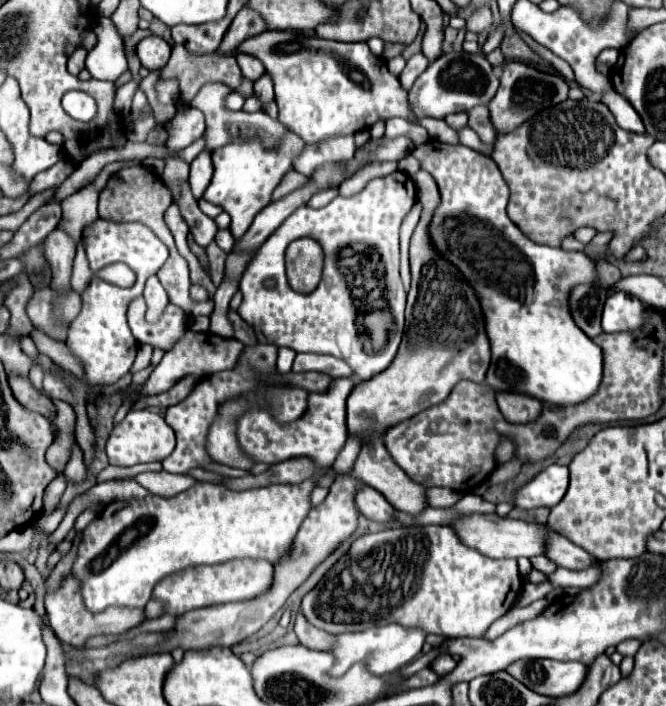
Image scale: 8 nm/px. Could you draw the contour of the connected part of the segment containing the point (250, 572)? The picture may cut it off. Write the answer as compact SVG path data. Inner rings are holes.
M240 558L240 560L216 564L216 566L198 566L198 568L188 568L184 572L172 574L154 588L152 596L164 602L164 608L168 614L184 614L186 608L204 608L204 606L254 598L256 594L262 594L264 590L268 590L272 582L272 574L274 574L274 568L268 560Z

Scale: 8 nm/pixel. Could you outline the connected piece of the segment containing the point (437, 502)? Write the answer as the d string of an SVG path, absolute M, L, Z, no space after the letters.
M426 488L426 504L432 508L450 508L460 498L462 494L450 488Z

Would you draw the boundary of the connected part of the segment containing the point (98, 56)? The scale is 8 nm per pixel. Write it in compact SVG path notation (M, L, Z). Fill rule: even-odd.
M100 18L94 26L94 32L98 36L98 42L88 52L86 68L92 74L92 78L114 82L128 68L123 40L108 18Z

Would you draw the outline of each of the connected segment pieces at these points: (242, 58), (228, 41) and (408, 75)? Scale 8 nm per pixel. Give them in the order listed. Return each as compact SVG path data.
M238 54L236 60L238 60L240 68L242 68L244 78L256 82L256 80L264 74L264 66L262 66L260 60L256 60L256 58L252 58L252 56L246 56L246 54Z
M244 6L244 8L236 14L236 18L232 20L228 32L224 34L224 40L222 40L220 48L218 48L218 52L222 52L222 54L232 54L234 48L236 48L244 38L262 34L264 30L266 30L264 18L262 18L258 12L254 12L252 8L246 8L246 6Z
M416 54L416 56L412 56L412 58L408 60L406 68L404 68L402 74L400 74L400 82L406 86L406 90L412 88L414 80L426 70L426 66L428 66L428 58L426 58L424 54Z

